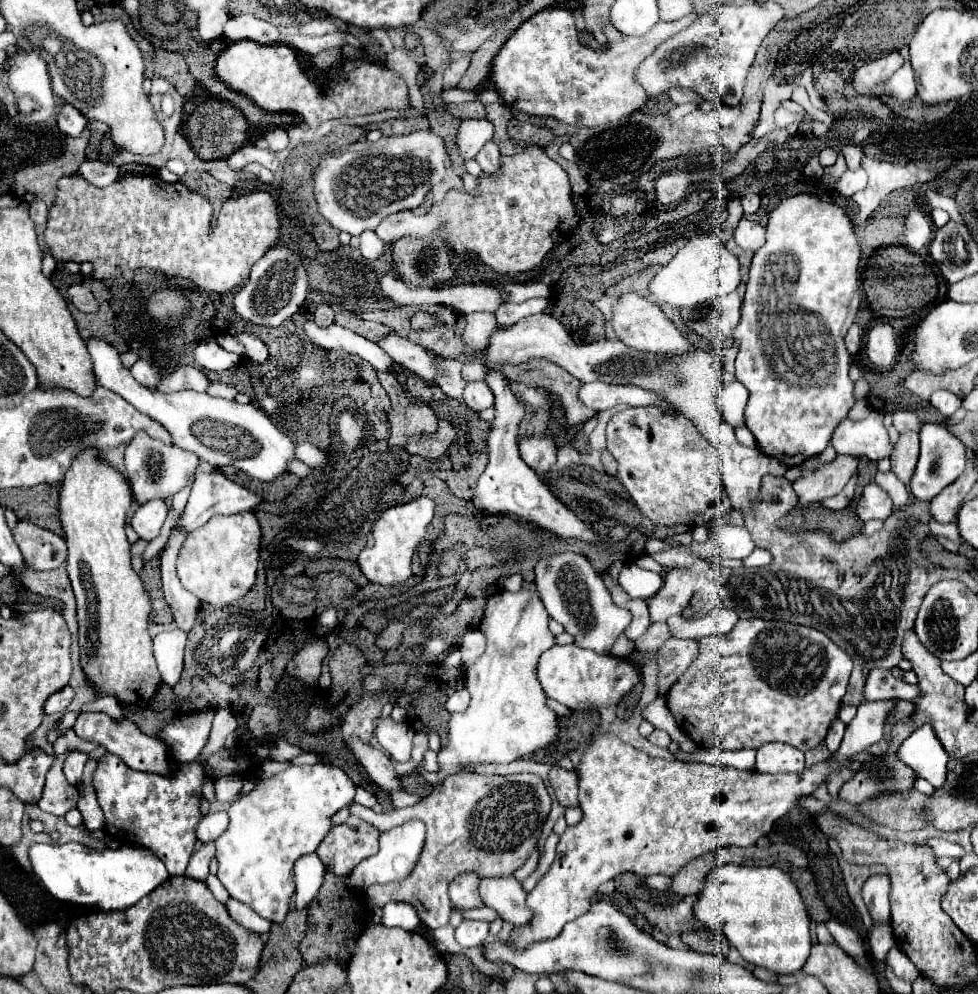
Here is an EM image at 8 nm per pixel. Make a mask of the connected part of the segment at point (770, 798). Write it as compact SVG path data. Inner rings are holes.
M862 702L854 720L846 726L836 756L796 774L760 774L680 760L668 762L624 744L610 732L600 732L578 766L584 818L560 836L554 864L528 894L526 902L534 912L530 926L514 928L508 940L514 946L528 946L534 940L558 936L566 922L590 908L590 898L600 884L624 872L672 876L698 854L724 846L754 846L780 816L798 806L804 796L810 796L834 768L850 764L856 754L880 742L892 708L892 702Z

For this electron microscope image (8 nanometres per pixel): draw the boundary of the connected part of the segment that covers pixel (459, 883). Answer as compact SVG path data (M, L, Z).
M474 872L456 876L450 882L450 888L448 888L452 904L458 906L458 908L480 908L480 906L484 906L482 898L478 894L478 882L480 880L482 878L478 874L474 874Z

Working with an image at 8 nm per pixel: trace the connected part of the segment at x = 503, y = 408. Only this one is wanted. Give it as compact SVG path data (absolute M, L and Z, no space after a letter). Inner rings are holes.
M488 368L486 384L496 396L496 404L494 404L496 418L492 420L492 430L488 436L488 466L478 480L476 494L472 498L474 506L480 512L488 512L488 514L498 514L498 512L516 514L540 526L544 532L556 534L558 538L578 538L588 544L606 544L604 538L596 534L590 524L576 518L562 502L558 502L554 494L548 490L548 486L536 476L536 472L526 462L522 462L518 452L518 424L524 418L524 406L512 394L504 374L494 368Z

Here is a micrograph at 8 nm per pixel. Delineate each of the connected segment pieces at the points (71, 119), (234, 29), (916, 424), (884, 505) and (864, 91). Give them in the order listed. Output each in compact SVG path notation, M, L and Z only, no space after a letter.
M66 104L58 114L58 128L66 136L80 136L86 128L86 118L70 104Z
M252 14L232 16L224 26L224 36L232 42L234 40L254 40L260 44L278 44L280 42L278 28Z
M894 412L894 428L898 432L906 432L906 430L916 430L920 432L920 418L914 414L914 412Z
M868 484L862 492L862 498L858 500L856 510L860 510L860 518L872 520L872 518L880 518L886 520L892 512L892 500L886 494L886 490L882 490L878 484Z
M892 52L888 56L880 56L880 58L872 58L868 62L864 62L852 76L852 86L858 94L862 96L872 96L870 88L880 84L884 78L888 78L892 72L896 72L898 68L902 68L904 60L898 52Z

